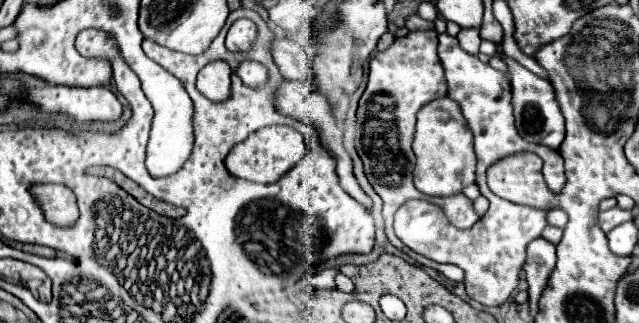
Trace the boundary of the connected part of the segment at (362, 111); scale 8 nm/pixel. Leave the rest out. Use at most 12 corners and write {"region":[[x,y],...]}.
{"region":[[437,30],[369,62],[357,154],[383,200],[389,242],[453,282],[463,270],[411,252],[391,220],[413,186],[415,114],[447,94]]}

